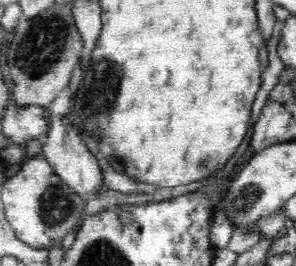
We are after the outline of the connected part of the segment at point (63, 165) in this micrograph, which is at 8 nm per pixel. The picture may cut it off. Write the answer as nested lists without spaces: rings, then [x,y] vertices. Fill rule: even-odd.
[[[52,116],[50,118],[50,132],[44,138],[44,148],[42,148],[42,158],[46,158],[52,168],[56,170],[56,174],[64,180],[64,184],[68,186],[68,190],[84,200],[92,200],[96,198],[98,192],[104,190],[104,176],[102,170],[98,168],[98,160],[94,158],[94,154],[86,148],[84,138],[70,128],[68,120],[62,116]]]

